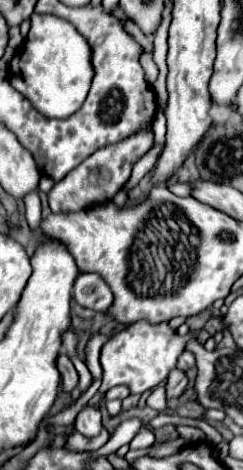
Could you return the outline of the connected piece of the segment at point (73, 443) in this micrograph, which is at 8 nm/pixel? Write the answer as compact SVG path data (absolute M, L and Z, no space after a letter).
M102 430L102 434L96 436L94 440L86 440L86 436L82 436L80 432L76 432L74 436L70 436L70 438L66 440L64 448L66 448L68 452L78 452L78 454L82 454L82 452L94 452L94 450L98 450L108 438L110 438L110 436L108 436L106 430Z

